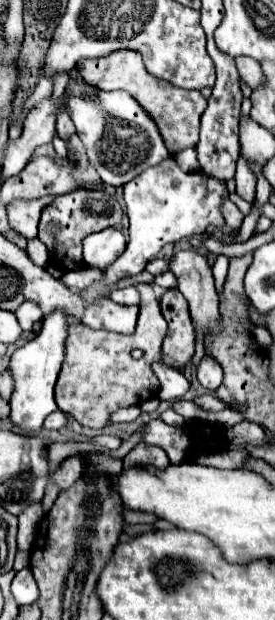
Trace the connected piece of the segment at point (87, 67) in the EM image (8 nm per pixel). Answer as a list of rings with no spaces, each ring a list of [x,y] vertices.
[[[116,51],[112,55],[100,57],[100,59],[82,59],[78,63],[80,67],[80,75],[82,79],[102,91],[114,91],[114,89],[122,89],[126,93],[130,93],[140,107],[144,107],[144,111],[150,115],[150,119],[156,123],[166,149],[174,155],[182,149],[188,147],[196,147],[198,143],[198,127],[200,127],[200,115],[206,109],[206,99],[200,95],[200,91],[186,91],[180,87],[174,87],[170,83],[164,83],[162,79],[156,79],[154,75],[150,75],[144,67],[142,55],[136,51]]]

